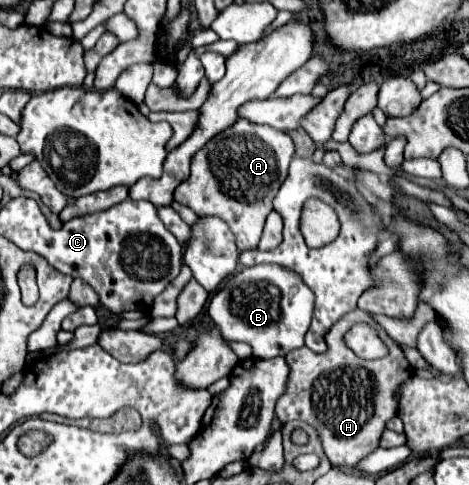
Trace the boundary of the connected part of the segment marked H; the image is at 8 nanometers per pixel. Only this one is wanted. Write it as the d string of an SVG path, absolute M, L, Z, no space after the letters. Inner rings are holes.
M355 309L343 315L327 333L327 351L311 353L311 349L301 347L287 353L287 365L291 367L287 379L287 393L279 397L275 405L275 415L281 421L307 421L311 423L323 441L325 455L335 467L355 467L361 459L379 447L379 439L385 429L385 421L397 413L395 389L413 373L405 355L397 343L369 317L369 313ZM367 323L385 341L389 355L383 359L361 359L345 343L345 333L357 325Z

